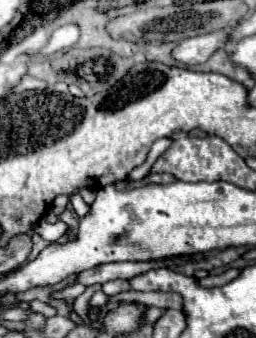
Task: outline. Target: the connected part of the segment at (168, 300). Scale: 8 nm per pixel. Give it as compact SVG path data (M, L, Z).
M120 292L116 296L108 298L110 306L118 302L142 302L146 306L158 306L158 308L182 308L182 296L176 292Z

